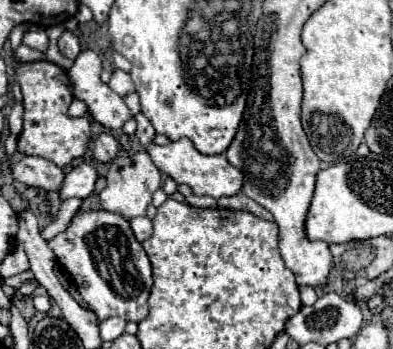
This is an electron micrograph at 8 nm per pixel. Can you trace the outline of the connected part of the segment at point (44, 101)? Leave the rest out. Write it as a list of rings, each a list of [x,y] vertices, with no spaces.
[[[33,61],[23,63],[17,71],[17,83],[23,91],[23,131],[19,135],[17,151],[23,155],[43,157],[57,167],[71,163],[77,157],[83,157],[89,147],[89,119],[71,119],[67,117],[67,107],[73,101],[73,89],[67,71],[55,67],[51,61]]]

